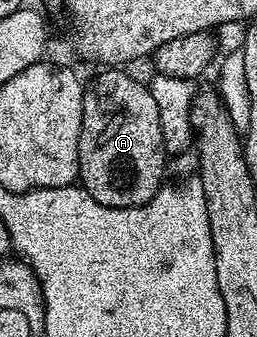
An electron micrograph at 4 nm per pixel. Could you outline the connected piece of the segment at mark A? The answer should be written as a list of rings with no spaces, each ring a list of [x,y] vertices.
[[[104,70],[100,77],[84,89],[82,102],[82,130],[80,131],[80,175],[79,183],[92,195],[94,202],[111,208],[137,208],[150,202],[160,191],[164,180],[162,127],[158,105],[154,102],[149,85],[143,80],[127,76],[124,70]]]

